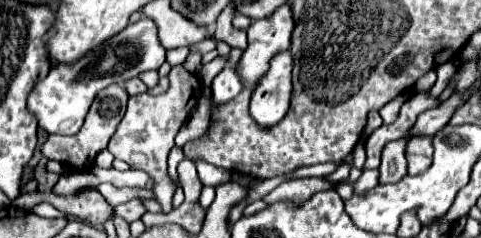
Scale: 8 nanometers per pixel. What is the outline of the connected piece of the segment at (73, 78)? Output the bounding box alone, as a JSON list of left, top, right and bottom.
[29,17,165,135]

